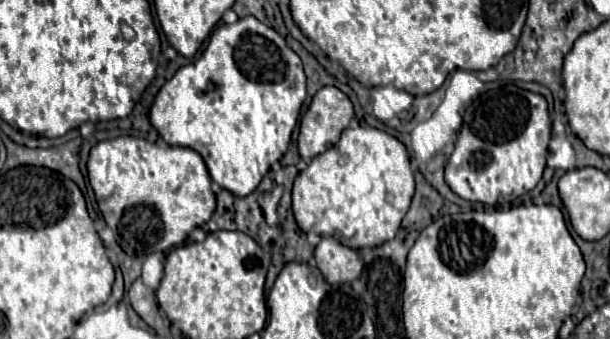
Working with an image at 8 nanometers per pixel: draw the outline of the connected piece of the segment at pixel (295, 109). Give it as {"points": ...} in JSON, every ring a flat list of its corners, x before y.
{"points":[[244,17,234,25,216,27,200,59,180,67,158,91,150,109,150,123,168,145,190,147,200,153,210,177,222,189,228,189,238,197,246,197,262,181,270,165,286,153,304,99,306,75,300,57,272,27,260,23,256,17]]}

